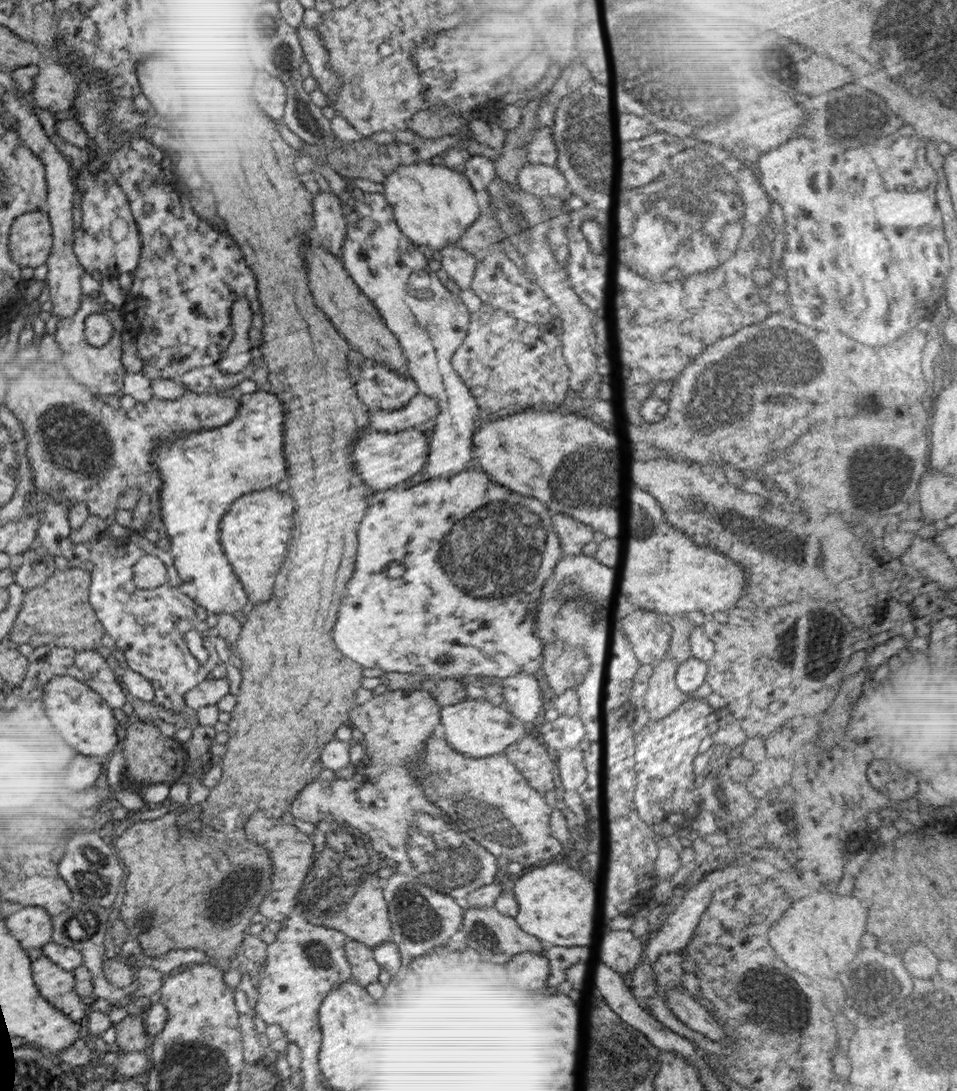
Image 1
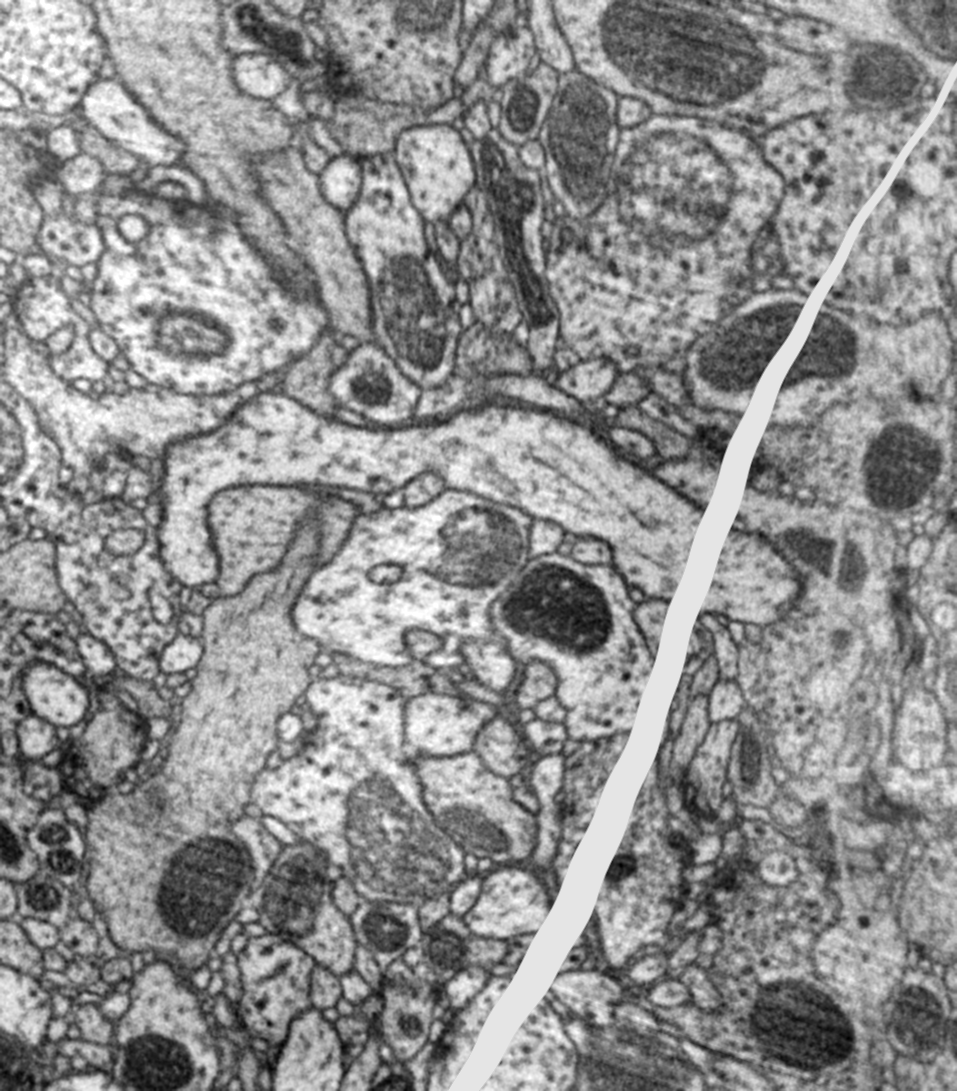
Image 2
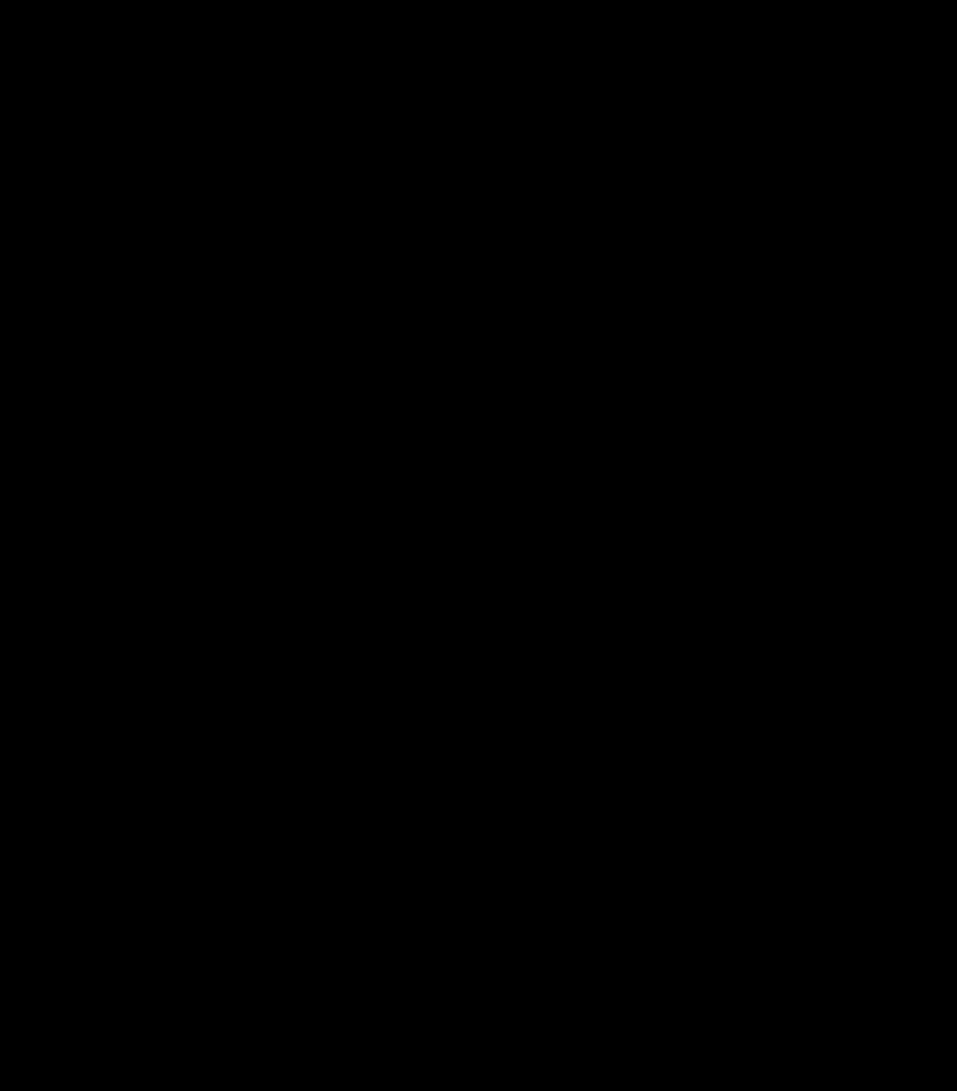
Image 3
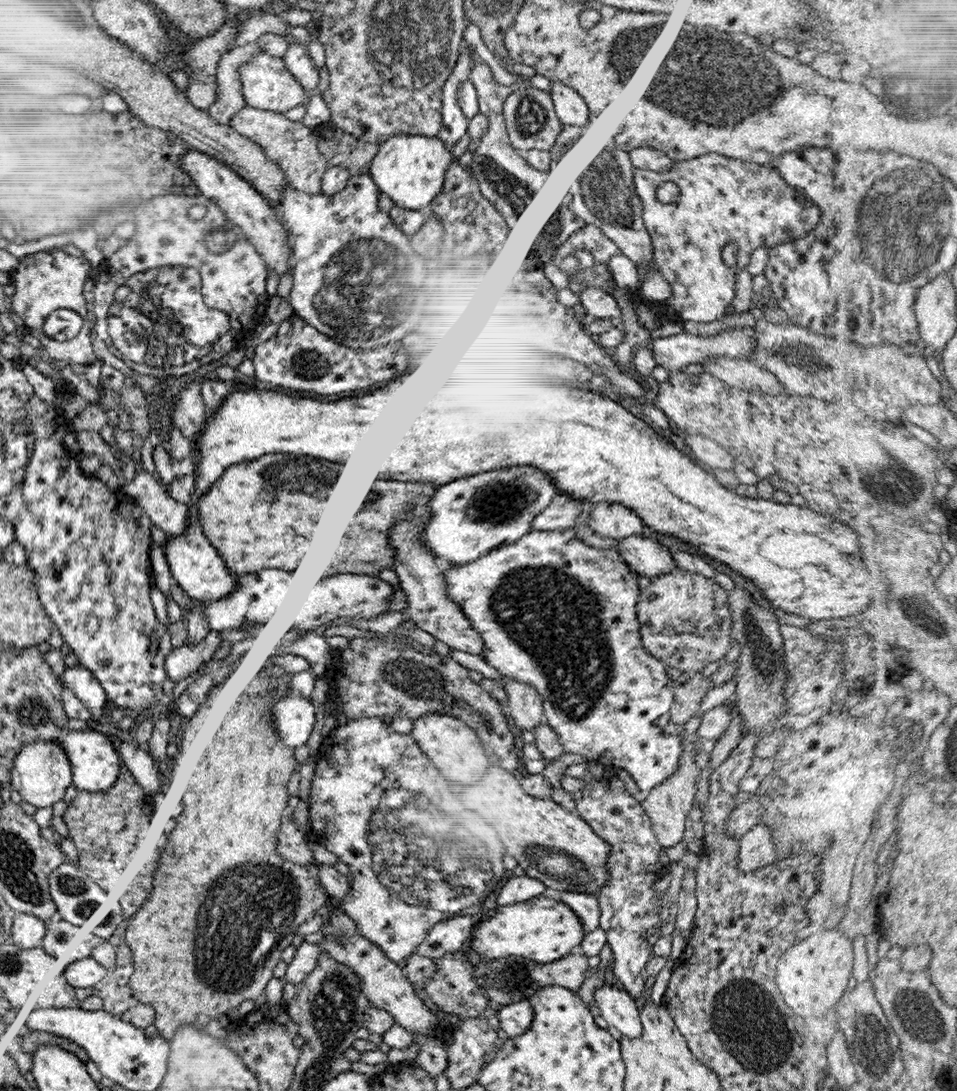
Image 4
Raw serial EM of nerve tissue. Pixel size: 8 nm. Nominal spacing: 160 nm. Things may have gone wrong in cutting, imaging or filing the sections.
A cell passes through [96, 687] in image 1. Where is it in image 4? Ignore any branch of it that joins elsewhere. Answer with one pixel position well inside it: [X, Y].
[24, 701]

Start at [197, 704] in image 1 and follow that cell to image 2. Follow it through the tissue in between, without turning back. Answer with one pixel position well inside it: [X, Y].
[182, 654]

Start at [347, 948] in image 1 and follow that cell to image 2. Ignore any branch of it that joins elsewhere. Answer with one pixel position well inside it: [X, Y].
[325, 989]

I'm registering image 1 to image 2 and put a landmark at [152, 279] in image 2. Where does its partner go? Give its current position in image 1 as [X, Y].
[181, 286]

